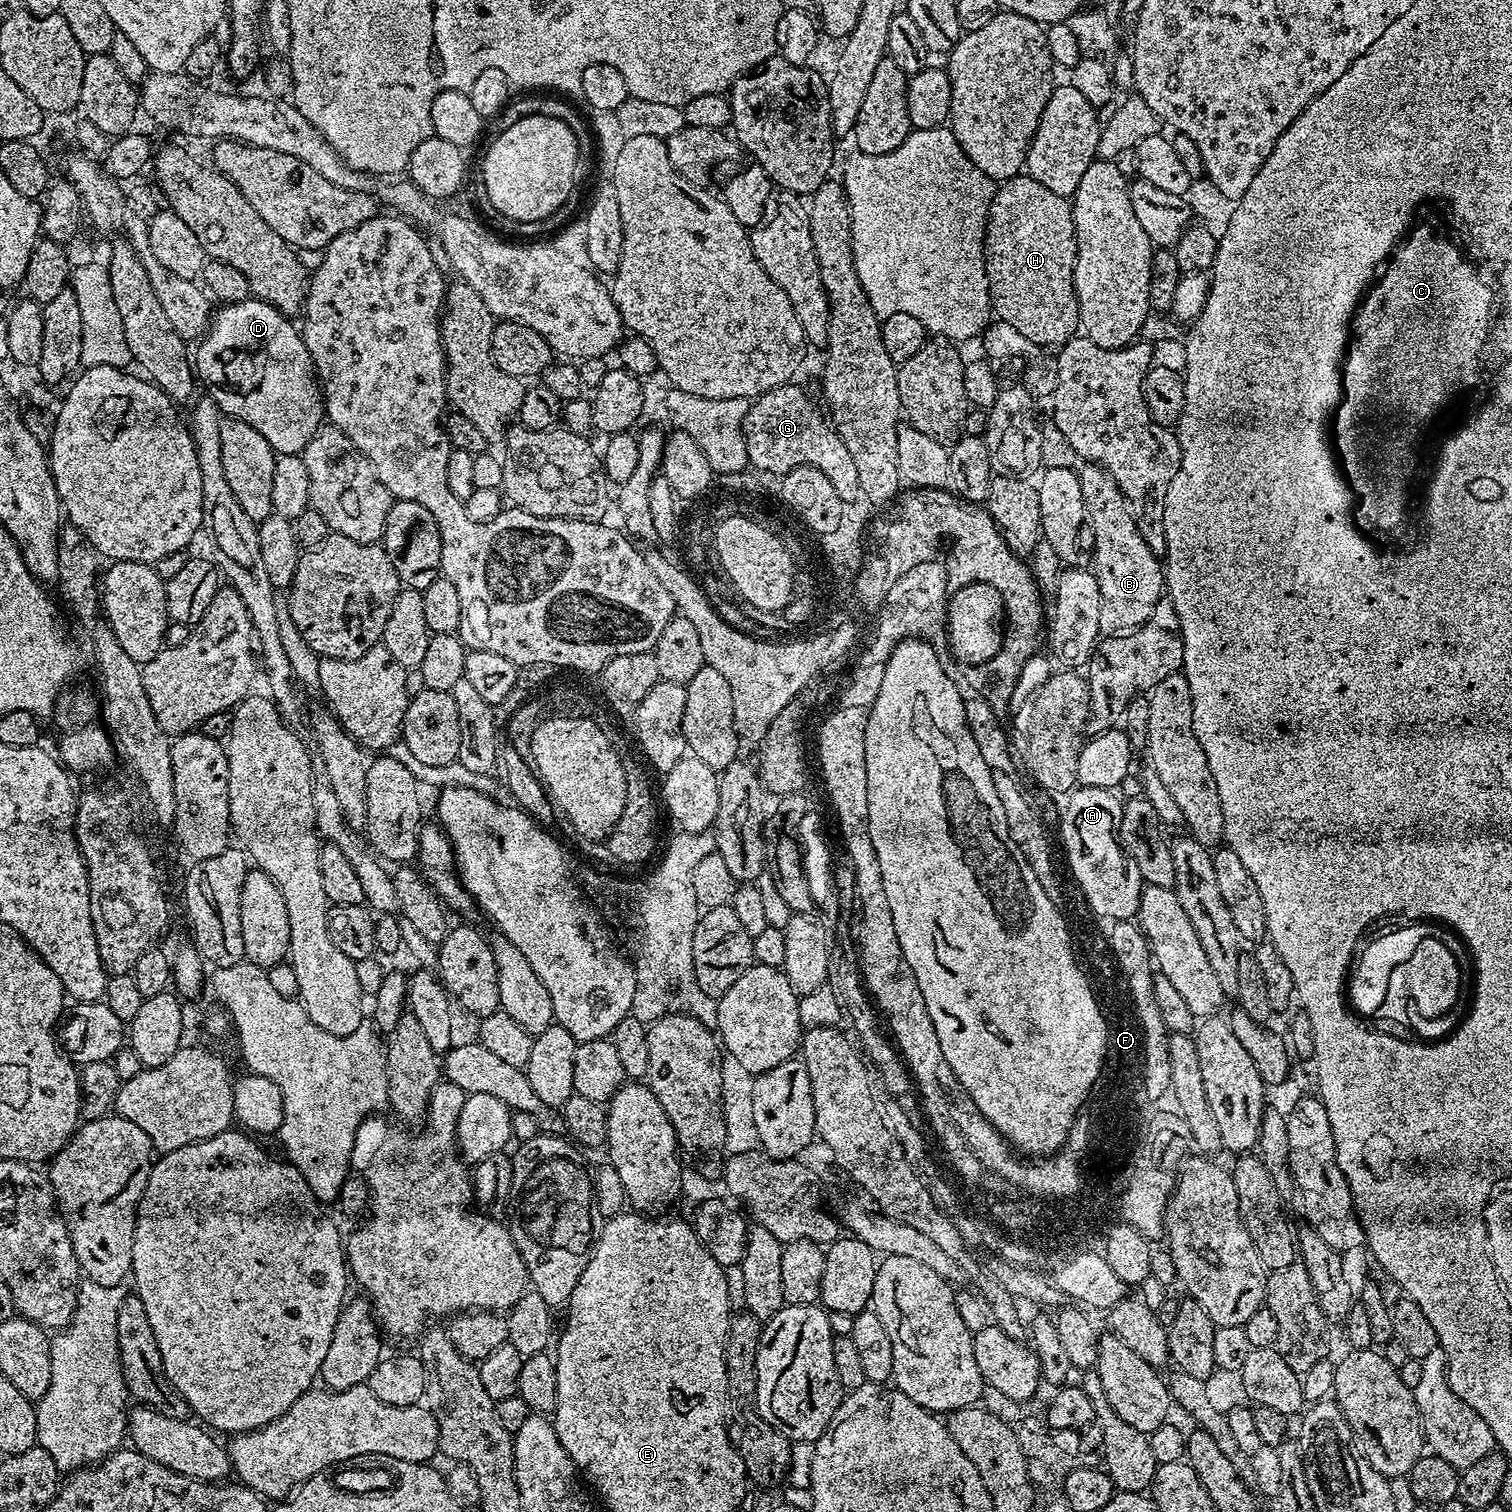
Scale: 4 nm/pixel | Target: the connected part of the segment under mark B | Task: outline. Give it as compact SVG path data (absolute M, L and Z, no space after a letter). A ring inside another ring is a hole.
M1085 463L1078 475L1082 482L1082 498L1086 502L1086 514L1094 530L1092 558L1098 588L1102 590L1102 622L1100 631L1105 637L1116 638L1143 629L1154 614L1154 606L1166 596L1166 568L1161 557L1146 542L1140 532L1138 516L1132 513L1133 505L1124 491L1116 485L1114 478L1096 464Z

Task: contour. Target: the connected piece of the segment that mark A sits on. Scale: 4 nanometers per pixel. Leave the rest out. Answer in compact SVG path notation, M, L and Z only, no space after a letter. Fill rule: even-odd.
M1077 787L1067 797L1068 805L1063 805L1062 815L1058 825L1060 836L1064 839L1062 849L1066 857L1066 864L1072 867L1070 876L1085 892L1089 909L1100 916L1105 916L1108 922L1117 920L1132 920L1140 905L1140 890L1142 881L1138 874L1138 866L1124 851L1120 843L1120 827L1122 826L1122 810L1124 809L1121 797L1110 788Z

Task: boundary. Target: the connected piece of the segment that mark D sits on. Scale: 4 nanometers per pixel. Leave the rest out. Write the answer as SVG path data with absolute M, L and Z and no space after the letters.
M249 298L237 304L223 305L213 315L212 323L209 324L207 332L204 333L199 343L195 345L194 372L198 377L199 383L203 387L204 384L208 387L207 395L220 407L220 411L225 417L241 420L242 422L250 422L250 426L254 426L254 430L258 430L258 434L262 434L262 438L266 438L266 442L270 442L270 446L278 454L294 454L298 456L303 453L304 448L310 442L310 438L314 438L320 430L326 413L324 411L323 393L316 375L316 367L312 364L312 355L310 350L306 350L306 342L304 341L301 329L297 325L295 328L292 324L295 323L289 317L283 316L278 309L270 306L264 300Z

